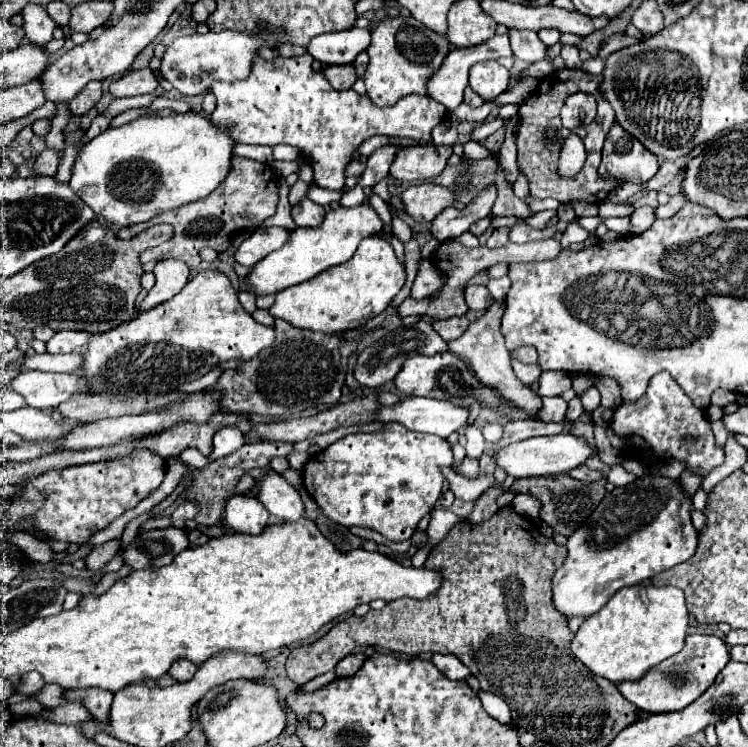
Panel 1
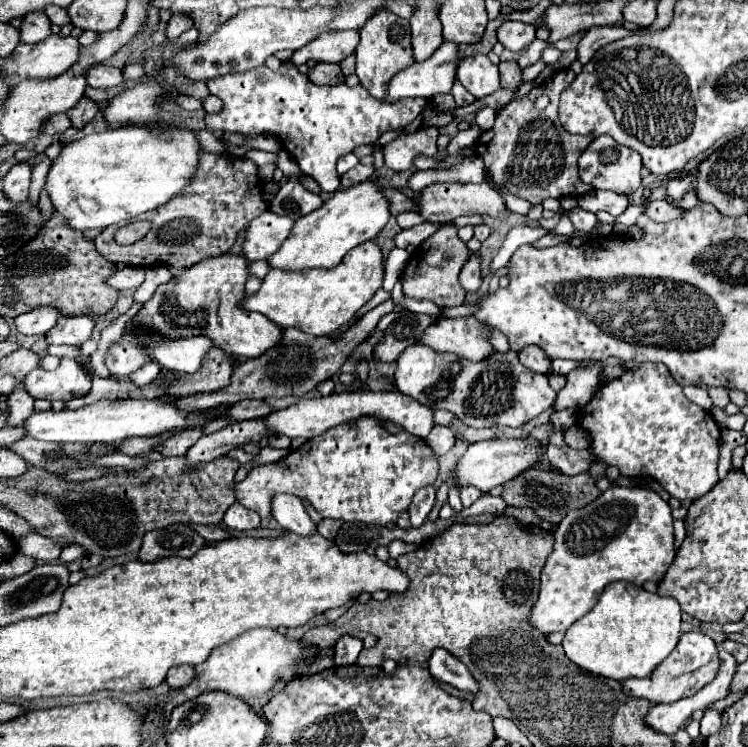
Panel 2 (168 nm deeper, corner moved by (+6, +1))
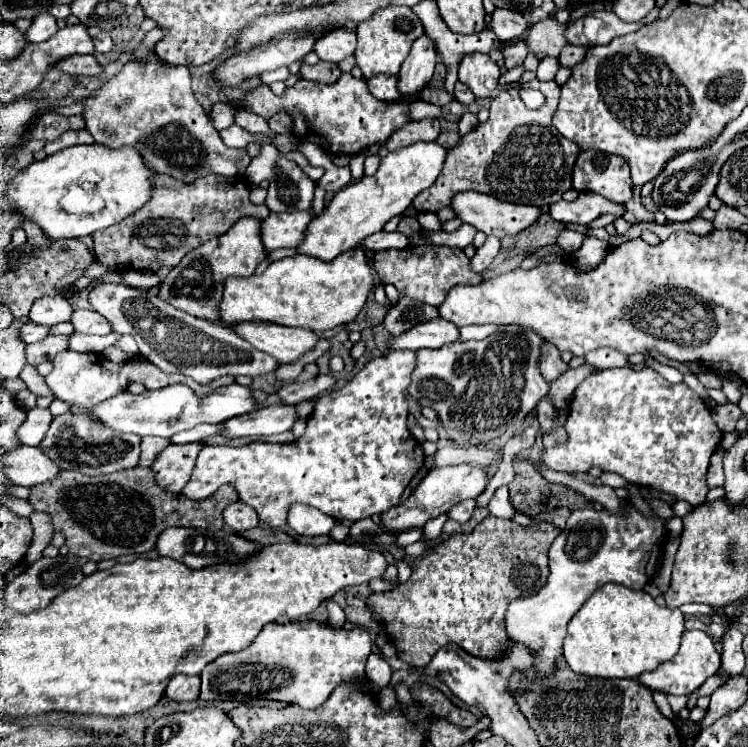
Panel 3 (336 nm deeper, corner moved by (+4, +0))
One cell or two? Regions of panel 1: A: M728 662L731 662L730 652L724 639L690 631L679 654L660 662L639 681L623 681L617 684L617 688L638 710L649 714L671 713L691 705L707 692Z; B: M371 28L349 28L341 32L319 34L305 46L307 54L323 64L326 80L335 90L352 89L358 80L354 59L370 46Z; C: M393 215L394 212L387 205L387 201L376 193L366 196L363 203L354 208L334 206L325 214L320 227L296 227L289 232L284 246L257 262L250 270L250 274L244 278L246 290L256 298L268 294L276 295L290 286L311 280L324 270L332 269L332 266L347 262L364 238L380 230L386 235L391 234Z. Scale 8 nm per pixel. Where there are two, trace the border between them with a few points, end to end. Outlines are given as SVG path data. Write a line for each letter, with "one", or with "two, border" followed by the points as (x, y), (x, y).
A: one
B: two, border (352, 63), (326, 64), (324, 66)
C: two, border (363, 203), (365, 202), (377, 214), (384, 225), (383, 230)

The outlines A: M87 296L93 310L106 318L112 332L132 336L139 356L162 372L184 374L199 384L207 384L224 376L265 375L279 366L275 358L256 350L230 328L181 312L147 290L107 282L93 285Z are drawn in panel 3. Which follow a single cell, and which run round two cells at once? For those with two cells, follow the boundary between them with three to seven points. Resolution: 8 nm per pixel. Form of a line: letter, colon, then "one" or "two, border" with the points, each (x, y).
A: one

